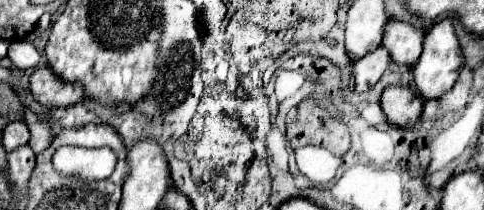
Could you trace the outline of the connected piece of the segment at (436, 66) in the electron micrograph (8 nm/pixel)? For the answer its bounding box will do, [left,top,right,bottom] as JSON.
[413,19,463,99]

